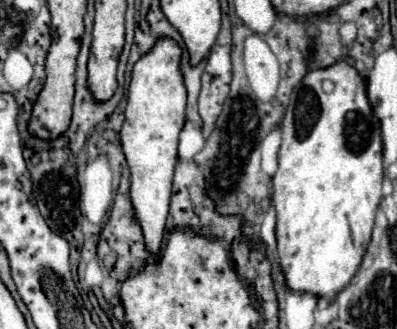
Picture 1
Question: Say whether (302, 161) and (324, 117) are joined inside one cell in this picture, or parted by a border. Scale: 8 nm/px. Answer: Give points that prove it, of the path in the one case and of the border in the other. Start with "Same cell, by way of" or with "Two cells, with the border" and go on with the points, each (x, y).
Same cell, by way of (315, 140)

